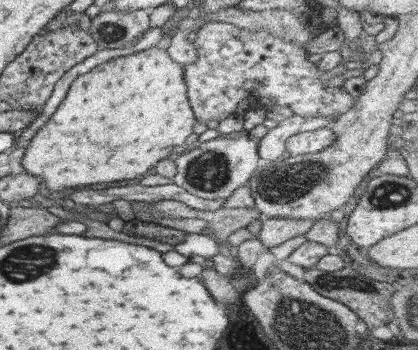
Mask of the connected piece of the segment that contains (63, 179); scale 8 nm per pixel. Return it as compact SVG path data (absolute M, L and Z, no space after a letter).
M161 41L146 50L113 58L77 76L52 116L27 142L21 158L25 172L38 178L48 192L60 192L64 188L76 189L147 175L159 160L182 149L195 118L186 96L183 67L166 55L165 47Z

